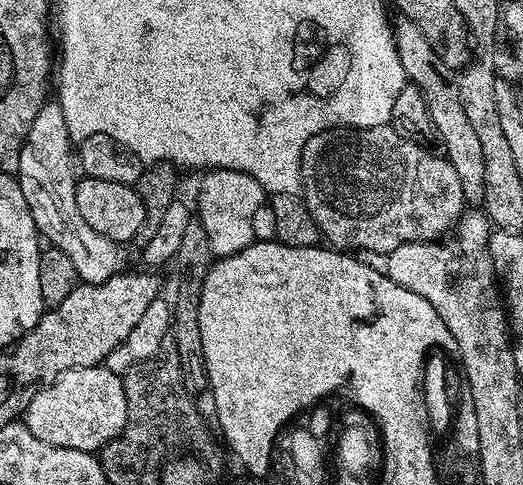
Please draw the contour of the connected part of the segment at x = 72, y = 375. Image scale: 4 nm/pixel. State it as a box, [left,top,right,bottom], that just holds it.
[22,365,127,453]

